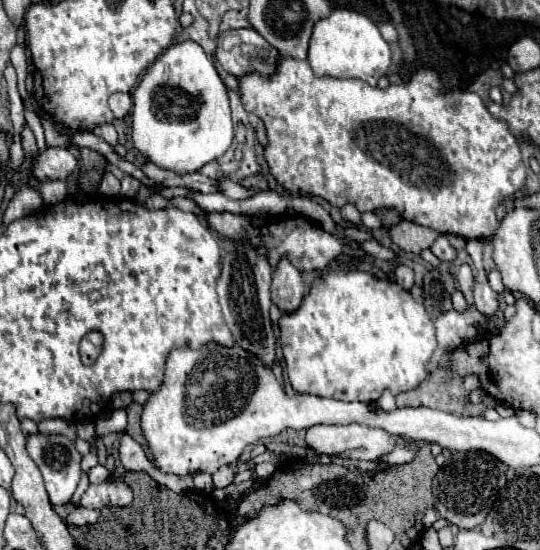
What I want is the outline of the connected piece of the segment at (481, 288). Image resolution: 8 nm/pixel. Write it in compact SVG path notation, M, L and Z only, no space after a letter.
M484 282L474 284L474 304L484 316L492 316L498 310L498 294Z

